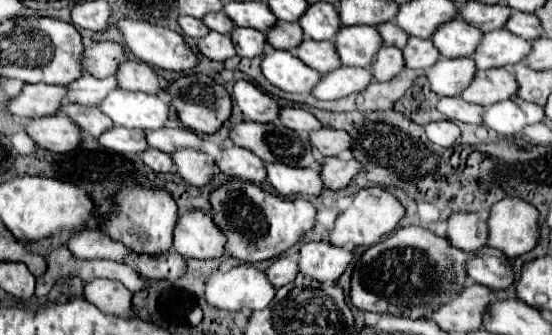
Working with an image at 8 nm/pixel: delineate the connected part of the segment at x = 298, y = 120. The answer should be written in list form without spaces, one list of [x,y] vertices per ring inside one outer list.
[[[292,106],[280,108],[278,120],[280,120],[280,124],[284,124],[286,128],[290,128],[294,132],[312,132],[316,128],[322,128],[322,124],[310,112],[302,110],[302,108],[292,108]]]

